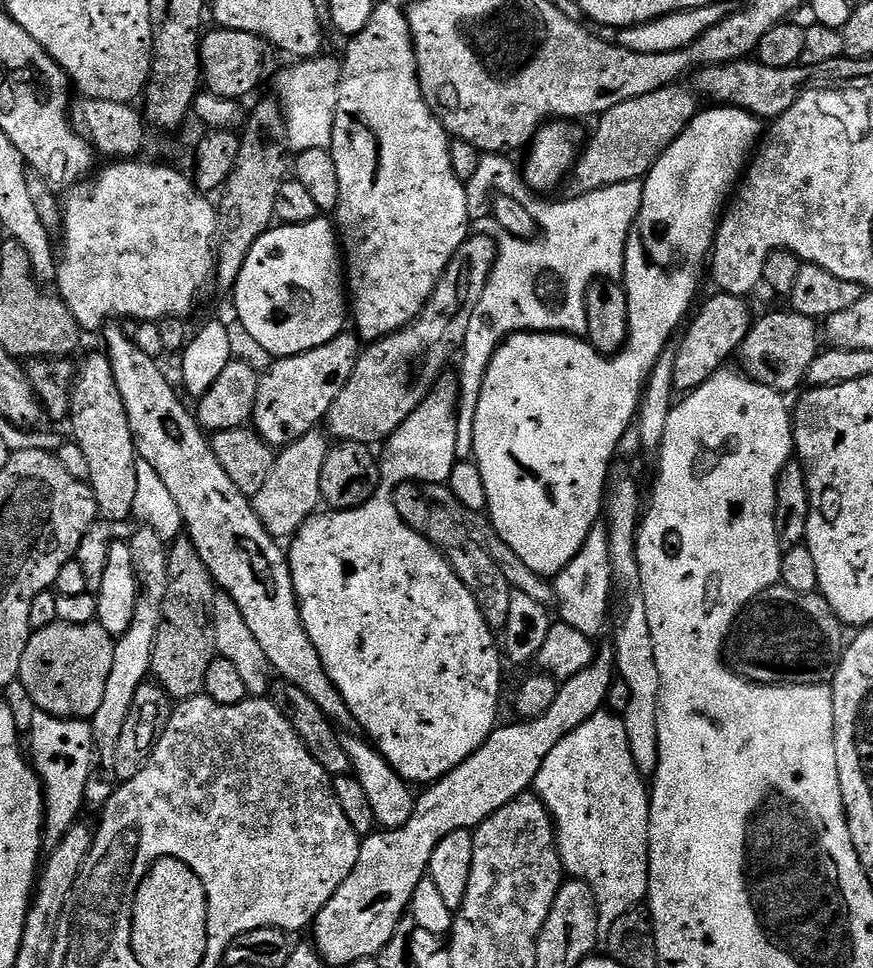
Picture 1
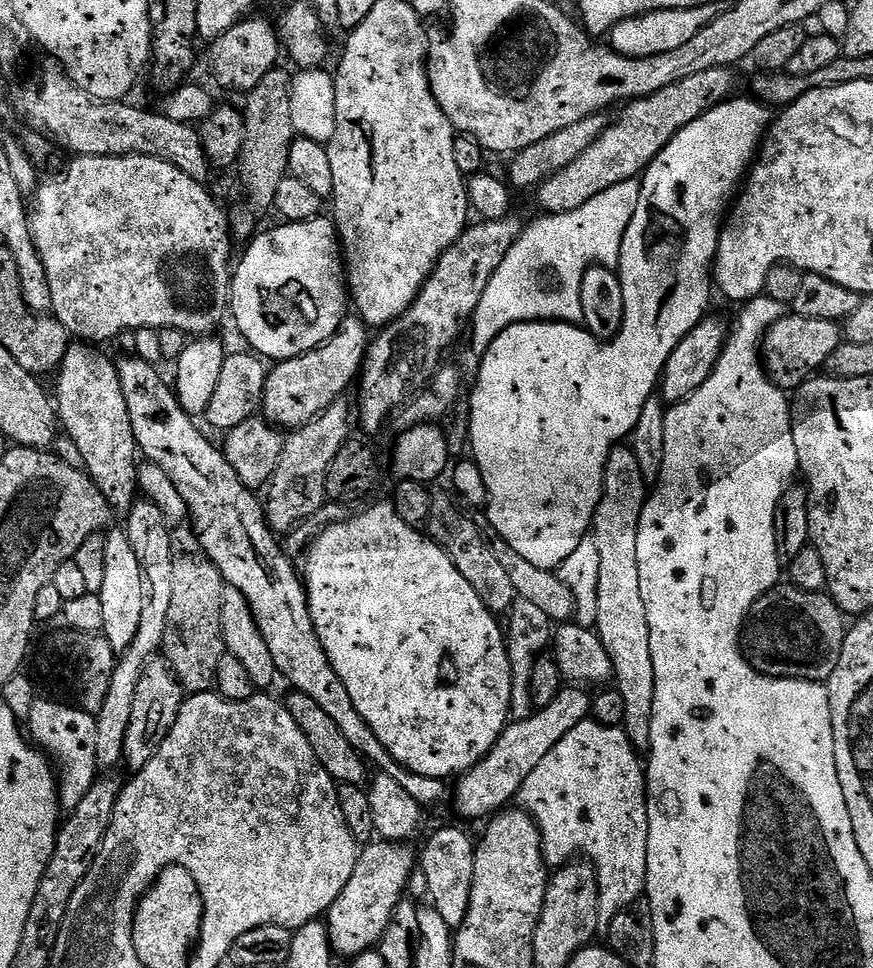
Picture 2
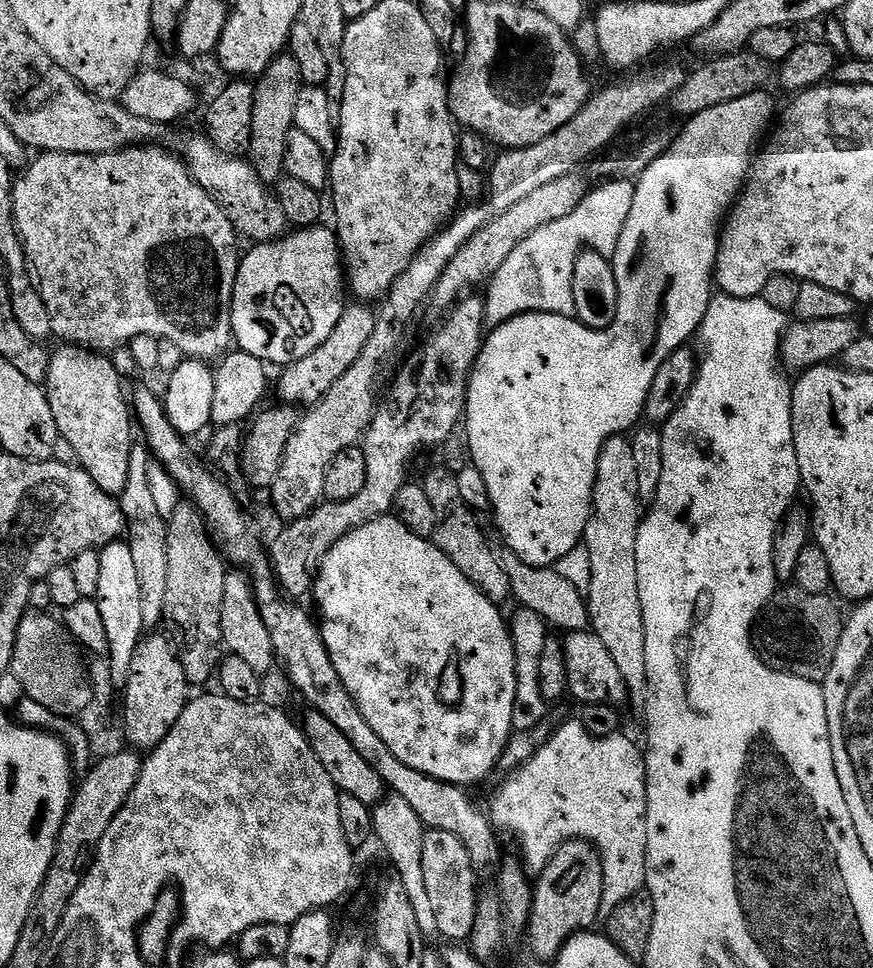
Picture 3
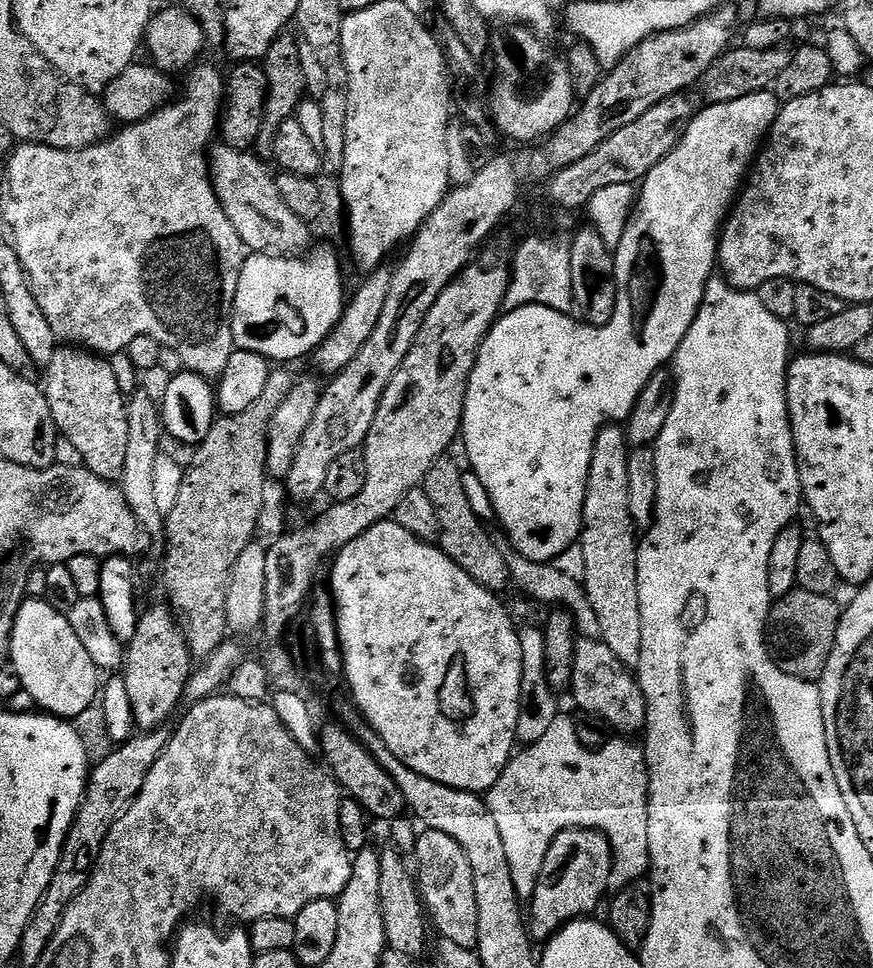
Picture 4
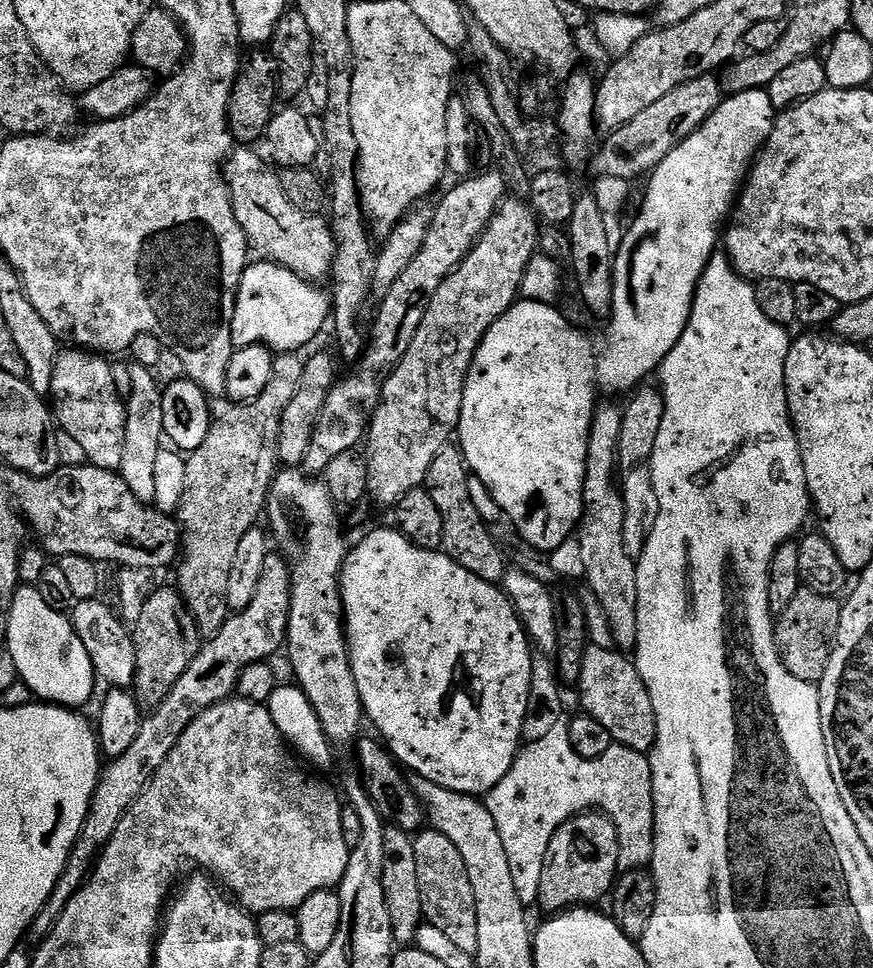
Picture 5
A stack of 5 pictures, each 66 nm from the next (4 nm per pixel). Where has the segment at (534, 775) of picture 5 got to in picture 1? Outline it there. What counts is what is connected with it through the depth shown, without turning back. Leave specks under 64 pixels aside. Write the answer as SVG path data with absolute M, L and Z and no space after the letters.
M601 710L566 734L546 754L534 792L552 818L565 873L588 883L600 919L598 934L608 937L612 923L643 905L648 894L650 792L634 766L623 719Z

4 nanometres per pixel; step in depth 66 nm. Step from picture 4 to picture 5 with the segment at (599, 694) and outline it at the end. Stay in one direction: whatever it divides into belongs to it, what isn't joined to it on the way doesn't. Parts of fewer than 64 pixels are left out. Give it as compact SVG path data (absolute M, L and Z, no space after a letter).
M589 646L586 649L578 685L580 704L584 707L581 709L583 715L605 727L612 742L648 754L656 741L654 702L650 702L650 690L646 690L646 682L642 682L635 663L624 656L627 655L615 647L598 649Z

